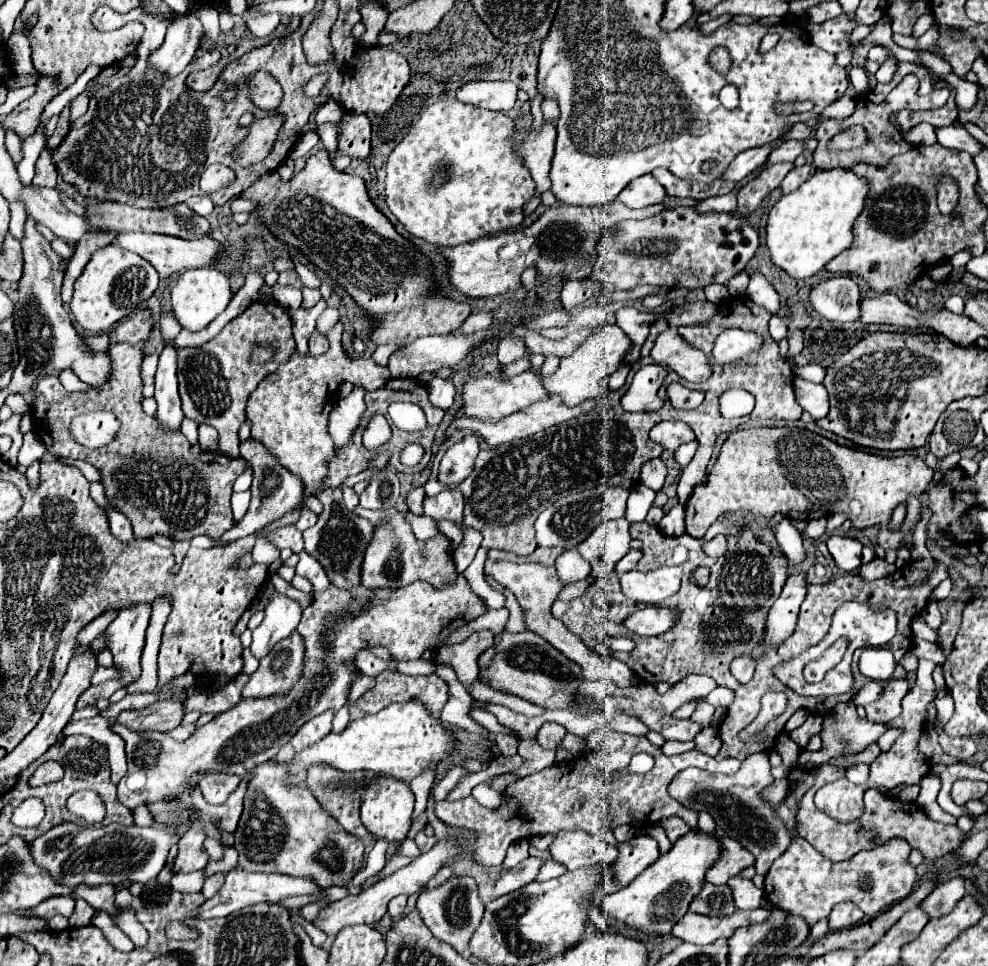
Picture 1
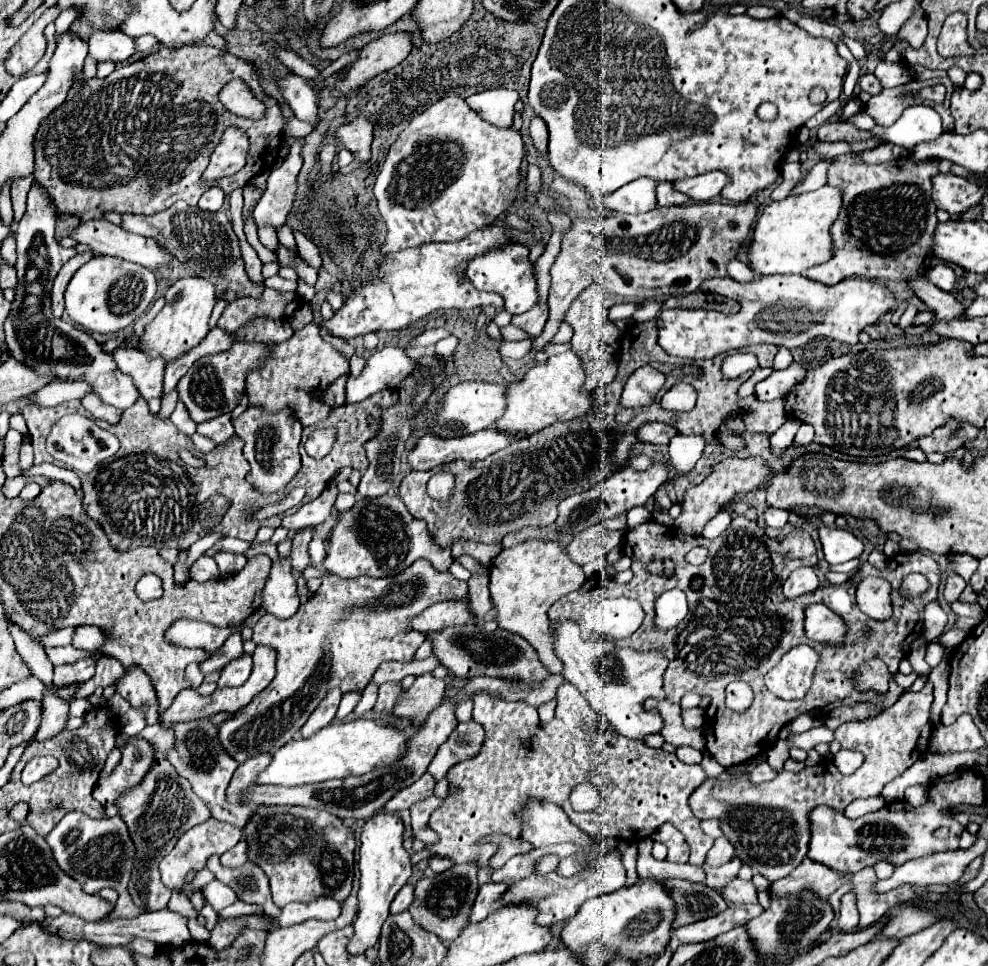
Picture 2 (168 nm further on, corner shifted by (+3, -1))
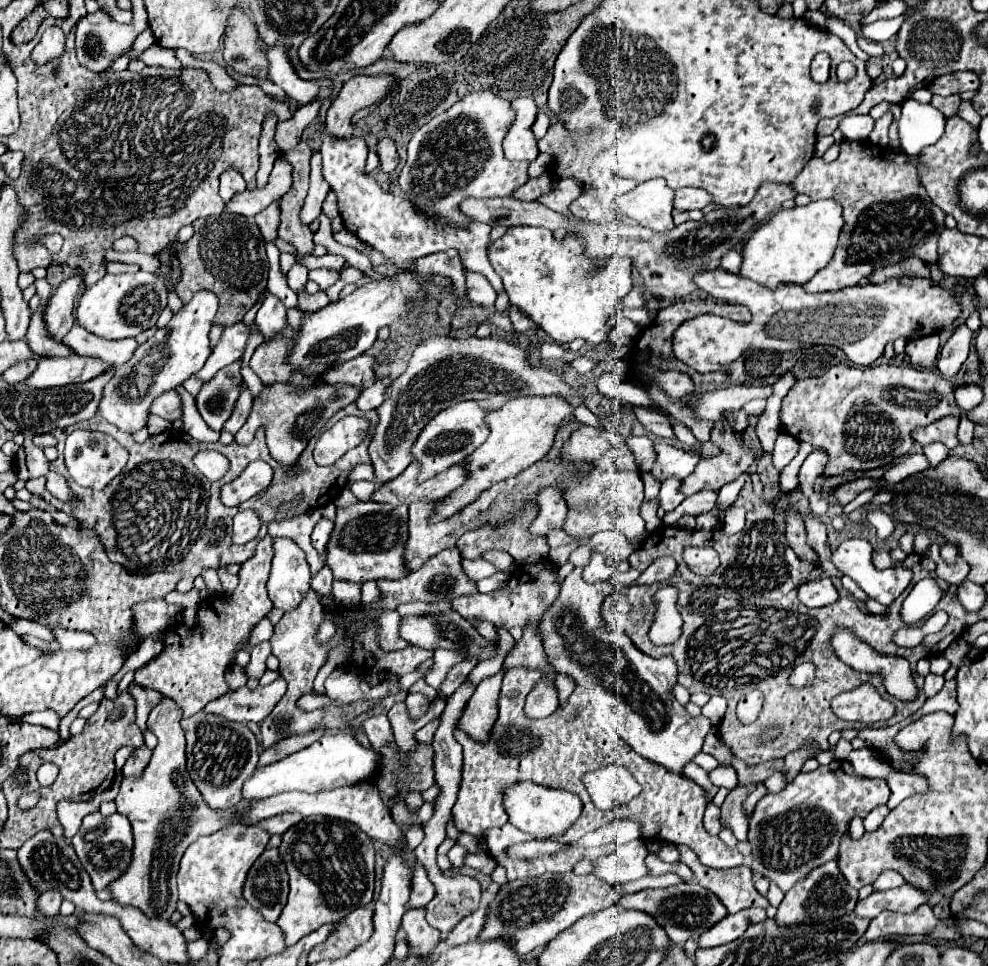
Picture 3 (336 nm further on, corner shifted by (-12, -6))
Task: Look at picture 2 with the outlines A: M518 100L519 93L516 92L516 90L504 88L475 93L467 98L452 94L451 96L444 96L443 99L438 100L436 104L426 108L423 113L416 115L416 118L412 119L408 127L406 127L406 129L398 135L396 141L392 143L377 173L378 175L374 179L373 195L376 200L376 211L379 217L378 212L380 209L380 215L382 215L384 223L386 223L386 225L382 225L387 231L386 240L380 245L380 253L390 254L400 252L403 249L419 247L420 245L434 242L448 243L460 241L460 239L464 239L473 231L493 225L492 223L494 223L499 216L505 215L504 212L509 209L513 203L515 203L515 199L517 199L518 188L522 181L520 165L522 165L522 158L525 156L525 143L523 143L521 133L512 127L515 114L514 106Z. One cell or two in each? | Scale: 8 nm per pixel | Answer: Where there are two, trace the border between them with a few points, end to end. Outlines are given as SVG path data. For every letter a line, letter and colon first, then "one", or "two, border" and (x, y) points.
A: two, border (465, 98), (465, 101), (472, 108), (492, 124), (498, 127), (511, 127)

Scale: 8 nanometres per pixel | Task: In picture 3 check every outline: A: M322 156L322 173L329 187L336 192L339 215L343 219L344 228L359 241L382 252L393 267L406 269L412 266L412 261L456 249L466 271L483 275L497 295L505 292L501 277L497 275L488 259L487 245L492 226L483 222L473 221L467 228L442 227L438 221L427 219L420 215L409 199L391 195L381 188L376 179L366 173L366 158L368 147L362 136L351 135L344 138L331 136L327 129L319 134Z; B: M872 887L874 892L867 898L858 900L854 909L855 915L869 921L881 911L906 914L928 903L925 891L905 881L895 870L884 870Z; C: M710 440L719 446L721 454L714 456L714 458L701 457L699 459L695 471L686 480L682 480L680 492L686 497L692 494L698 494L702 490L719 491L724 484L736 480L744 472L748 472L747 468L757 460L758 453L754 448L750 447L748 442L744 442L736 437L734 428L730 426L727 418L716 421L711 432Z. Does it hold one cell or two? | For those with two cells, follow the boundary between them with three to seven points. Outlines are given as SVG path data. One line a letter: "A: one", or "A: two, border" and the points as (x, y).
A: one
B: two, border (905, 881), (892, 888), (874, 891)
C: one

